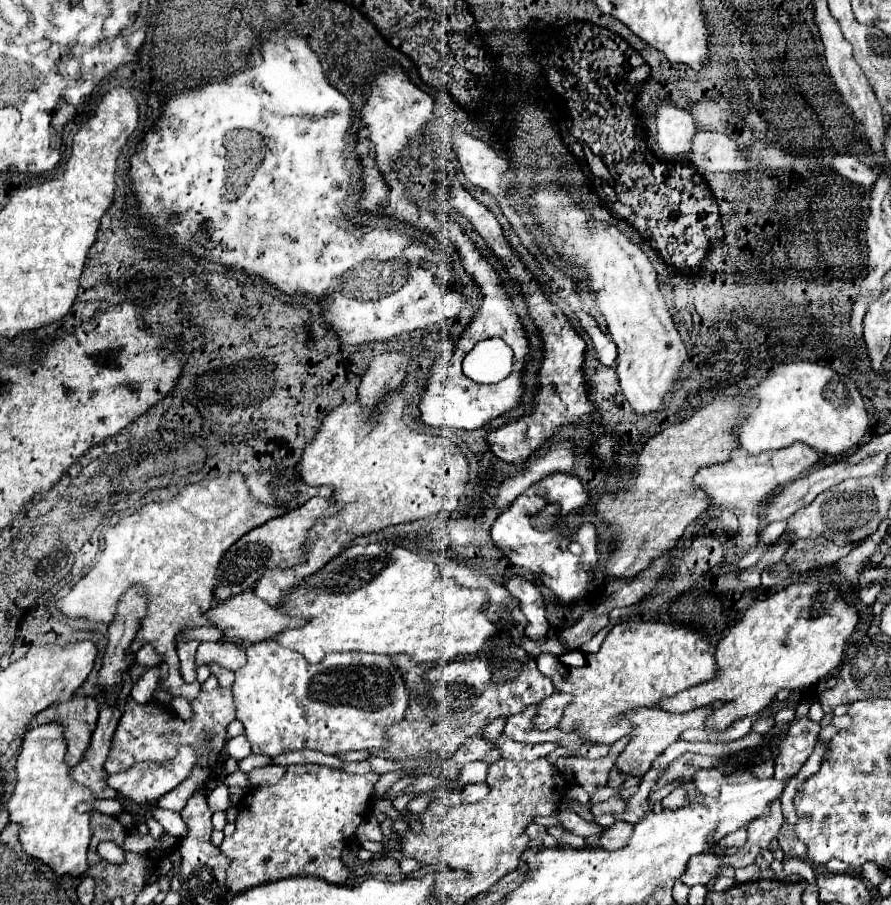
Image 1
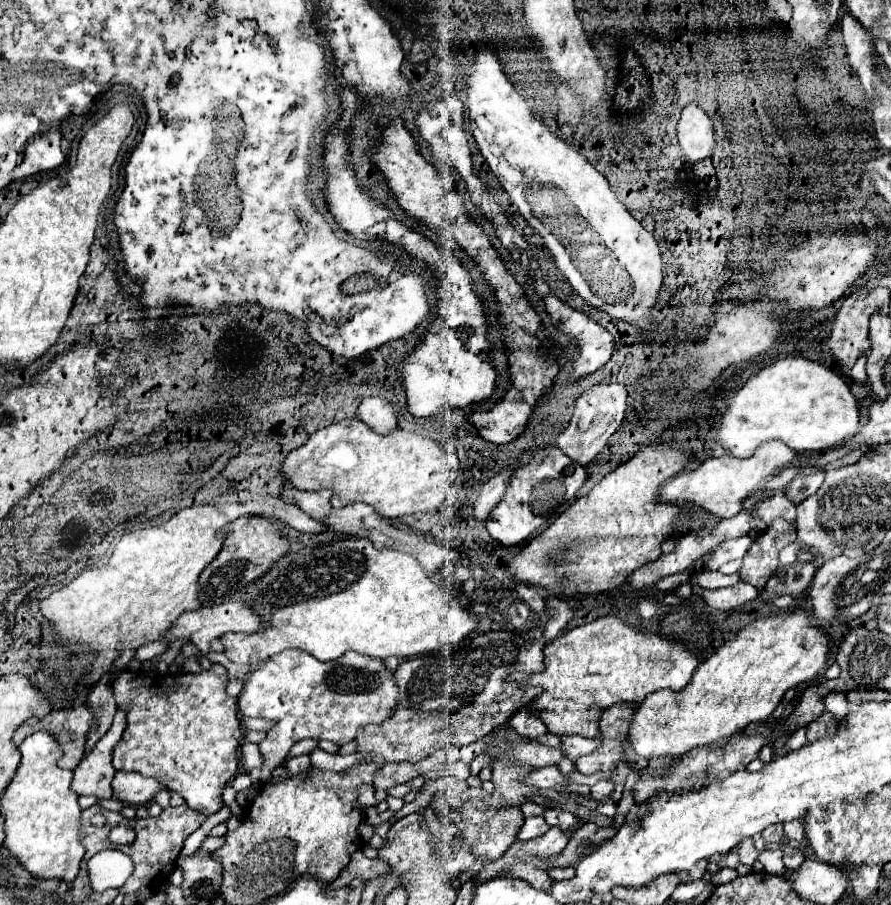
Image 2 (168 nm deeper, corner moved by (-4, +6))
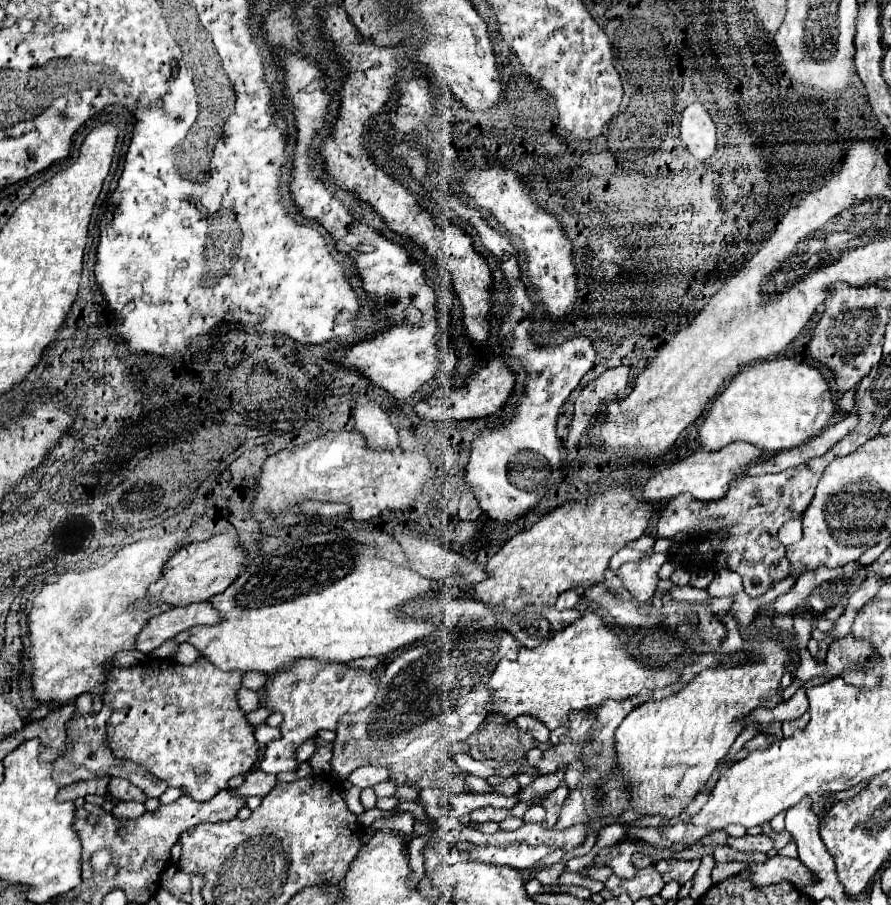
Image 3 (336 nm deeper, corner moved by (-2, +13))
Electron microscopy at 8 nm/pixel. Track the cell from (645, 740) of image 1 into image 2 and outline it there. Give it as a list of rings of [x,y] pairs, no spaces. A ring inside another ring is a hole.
[[[621,703],[621,705],[611,705],[609,709],[603,711],[599,719],[599,739],[601,745],[575,761],[575,769],[583,775],[593,775],[593,773],[611,773],[617,765],[617,761],[623,759],[623,741],[627,739],[629,723],[635,715],[635,709],[631,703]]]

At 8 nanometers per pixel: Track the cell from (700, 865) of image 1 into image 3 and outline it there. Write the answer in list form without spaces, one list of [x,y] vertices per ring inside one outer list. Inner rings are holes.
[[[661,860],[655,864],[659,874],[665,882],[677,880],[679,884],[685,884],[699,868],[699,860]]]

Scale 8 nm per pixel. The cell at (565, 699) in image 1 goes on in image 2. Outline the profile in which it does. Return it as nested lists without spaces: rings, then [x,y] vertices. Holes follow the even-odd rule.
[[[525,707],[513,713],[513,719],[509,719],[509,725],[511,725],[511,723],[513,723],[513,729],[515,729],[519,735],[529,737],[529,739],[537,739],[537,737],[541,737],[541,735],[547,733],[543,721],[537,719],[537,717],[533,717],[533,715],[529,713],[529,709],[525,709]]]

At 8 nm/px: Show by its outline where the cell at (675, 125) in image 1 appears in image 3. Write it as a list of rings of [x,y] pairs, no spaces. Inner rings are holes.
[[[689,104],[681,118],[681,140],[697,160],[707,160],[715,148],[715,124],[709,112],[699,104]]]

